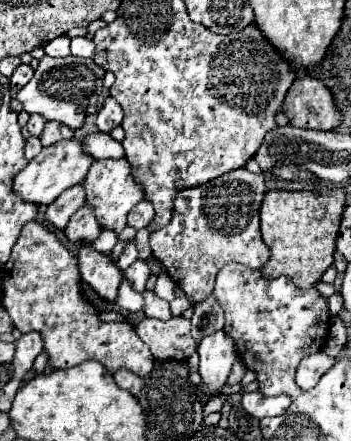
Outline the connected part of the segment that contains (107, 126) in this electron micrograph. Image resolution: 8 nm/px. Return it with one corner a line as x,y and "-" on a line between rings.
108,97
104,101
104,105
100,107
98,115
96,115
96,125
98,125
98,131
102,133
110,133
114,127
118,127
122,123
122,107
116,103
114,97

